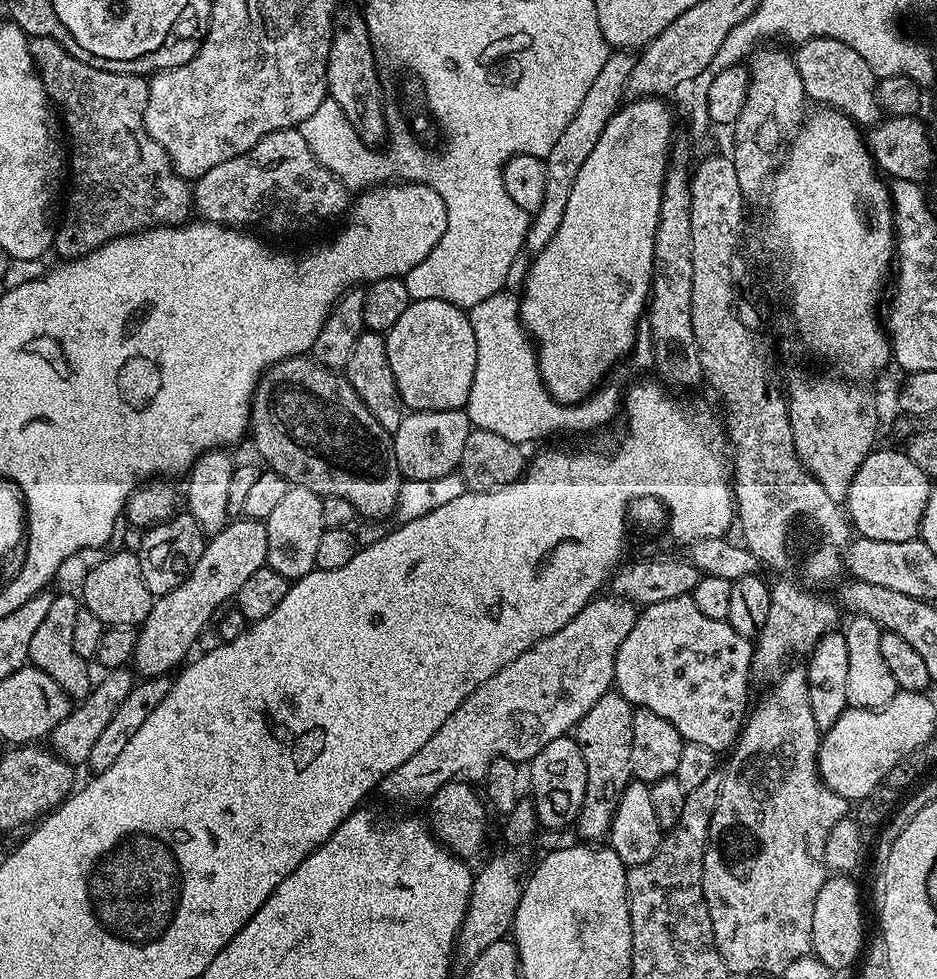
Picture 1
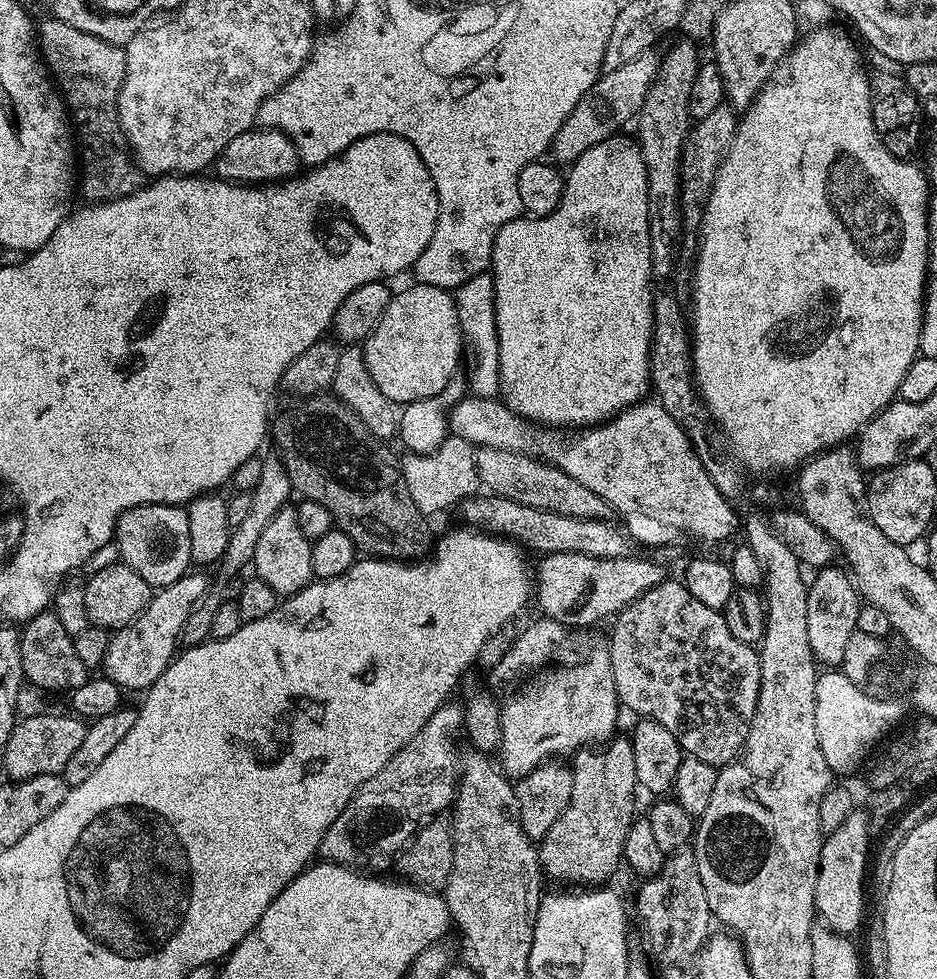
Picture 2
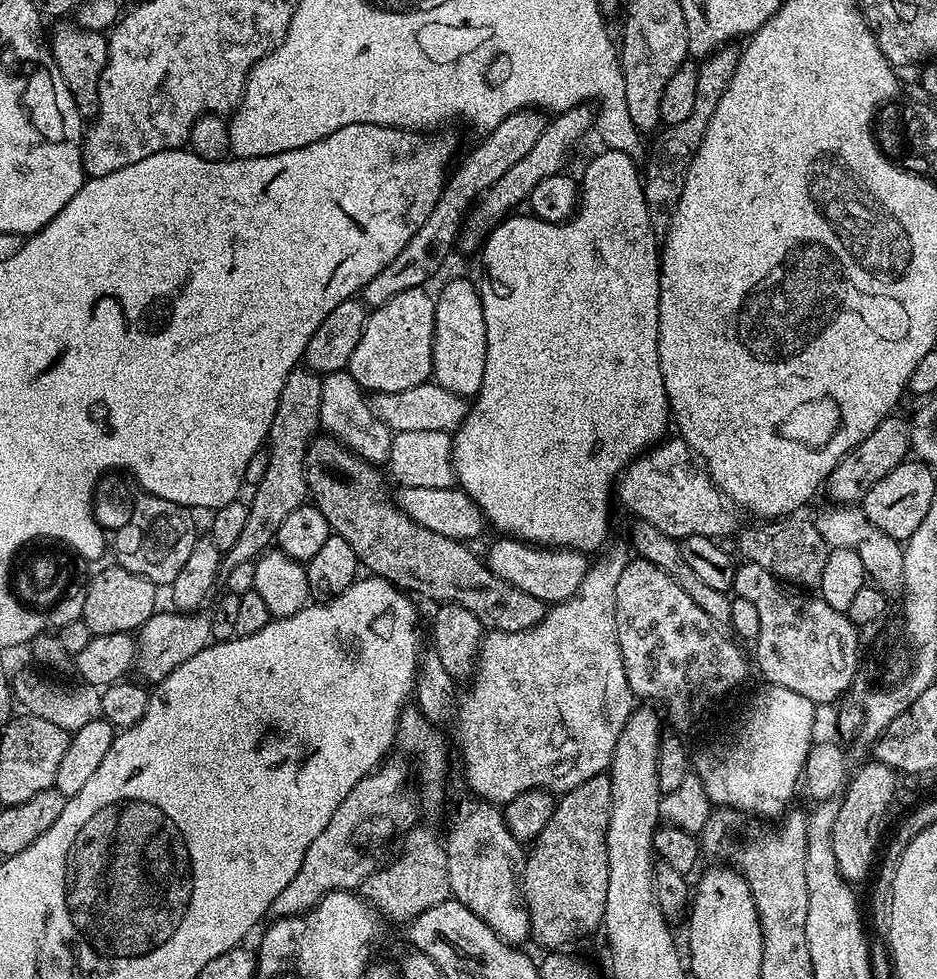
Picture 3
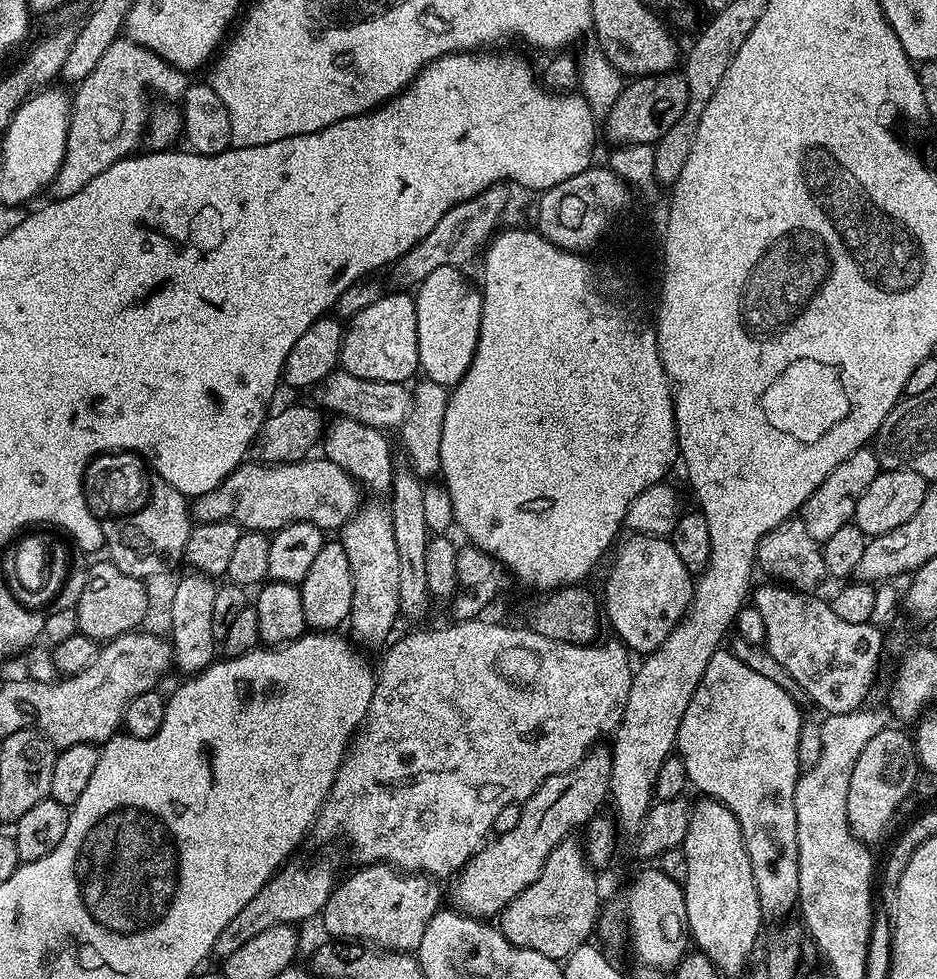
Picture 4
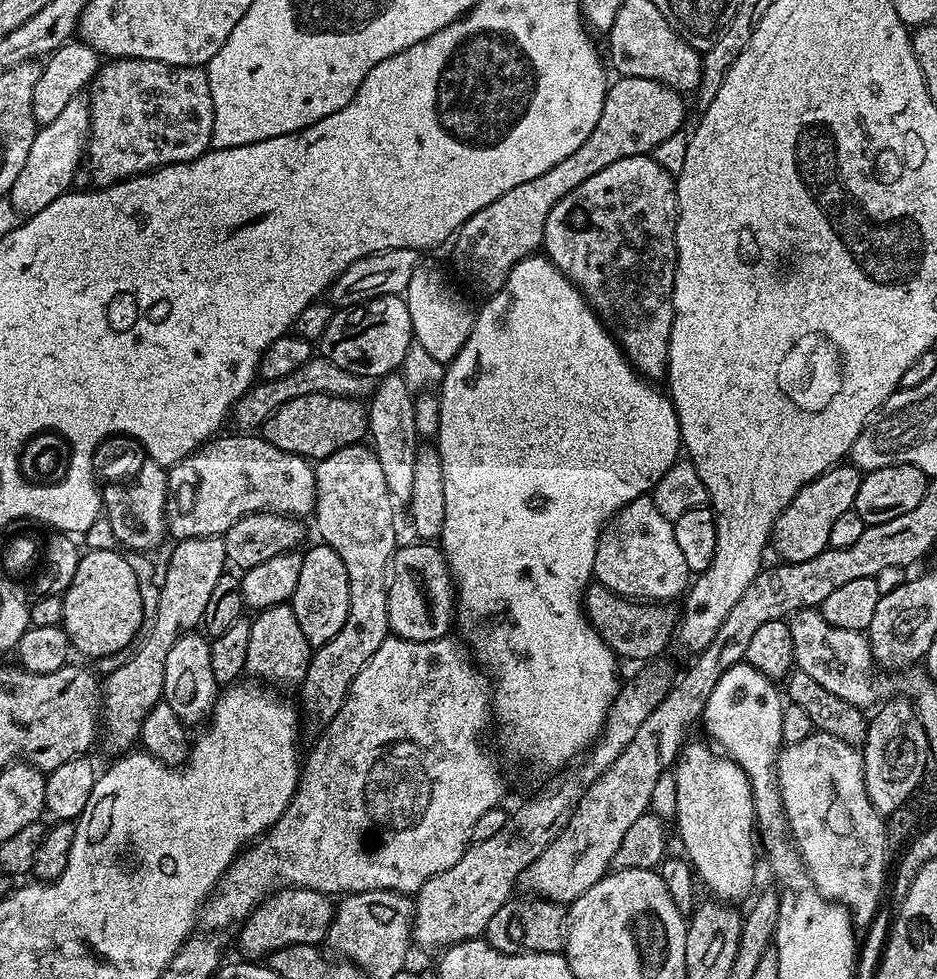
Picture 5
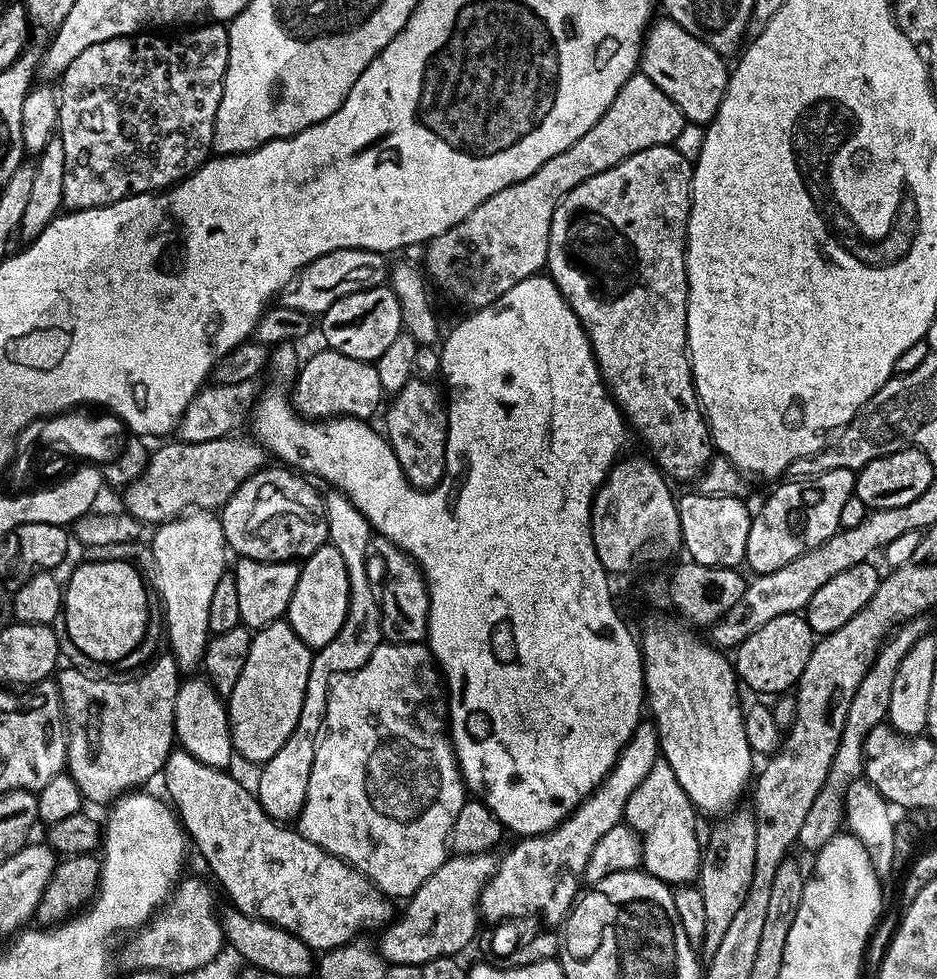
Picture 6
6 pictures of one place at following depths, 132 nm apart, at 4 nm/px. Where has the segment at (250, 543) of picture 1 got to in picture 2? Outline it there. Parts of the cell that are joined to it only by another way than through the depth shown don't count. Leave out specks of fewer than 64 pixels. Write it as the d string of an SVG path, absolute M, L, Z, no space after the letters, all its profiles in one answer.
M189 571L178 578L178 582L159 589L127 626L117 628L111 633L102 672L121 690L147 690L171 666L178 652L176 644L181 643L180 635L186 626L186 618L190 618L190 614L210 588L207 578L200 572L203 571Z

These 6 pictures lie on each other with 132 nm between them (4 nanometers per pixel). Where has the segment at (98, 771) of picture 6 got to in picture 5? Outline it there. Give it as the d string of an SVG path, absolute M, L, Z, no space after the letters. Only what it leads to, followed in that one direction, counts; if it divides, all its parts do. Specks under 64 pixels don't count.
M223 536L186 538L176 540L173 545L168 556L168 569L163 569L159 596L154 603L156 613L153 616L151 613L146 635L139 641L140 649L132 657L129 655L117 671L102 680L102 695L98 700L102 709L102 740L108 743L112 754L123 754L139 741L146 714L161 703L164 694L166 657L180 636L201 627L206 602L210 602L210 594L228 564Z

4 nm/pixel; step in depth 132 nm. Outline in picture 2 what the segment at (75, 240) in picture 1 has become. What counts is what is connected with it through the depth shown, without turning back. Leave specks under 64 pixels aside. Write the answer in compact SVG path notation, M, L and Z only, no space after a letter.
M51 18L39 21L38 47L74 125L74 136L78 141L78 188L79 191L84 191L85 201L117 200L137 192L142 187L142 176L128 147L128 140L124 137L116 109L120 87L126 78L124 48L117 46L113 41L86 34L66 22Z

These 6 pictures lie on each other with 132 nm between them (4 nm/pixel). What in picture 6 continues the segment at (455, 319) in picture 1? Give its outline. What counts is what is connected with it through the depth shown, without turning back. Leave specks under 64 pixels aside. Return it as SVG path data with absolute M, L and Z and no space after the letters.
M388 286L346 294L346 298L338 298L334 306L327 308L319 320L320 332L324 335L323 343L327 347L338 350L338 354L346 354L346 358L358 358L369 362L380 360L402 330L400 303Z

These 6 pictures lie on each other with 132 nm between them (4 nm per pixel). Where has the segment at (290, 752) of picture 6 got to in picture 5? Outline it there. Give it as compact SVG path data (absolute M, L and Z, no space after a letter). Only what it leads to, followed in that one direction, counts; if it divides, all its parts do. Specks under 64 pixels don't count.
M367 443L351 444L350 446L342 446L342 450L334 450L334 454L330 454L326 458L315 461L316 470L316 511L314 513L314 521L316 520L316 532L323 543L328 544L338 554L338 558L342 558L342 566L346 566L346 574L350 582L350 610L346 614L346 622L342 625L342 630L338 630L338 634L334 634L334 638L330 638L330 642L326 642L322 647L315 649L312 659L308 662L308 669L304 675L302 683L299 685L300 698L304 702L302 704L302 712L312 724L323 726L329 724L334 718L334 714L338 714L338 710L342 710L342 702L348 697L348 688L352 684L353 678L358 674L358 670L362 670L362 666L366 666L366 662L370 662L370 658L374 658L374 650L378 650L378 646L382 646L382 642L390 635L388 627L388 581L390 579L390 565L392 563L392 555L398 547L398 539L396 540L396 512L394 501L390 490L386 486L386 478L382 475L382 465L379 464L376 457L375 448Z

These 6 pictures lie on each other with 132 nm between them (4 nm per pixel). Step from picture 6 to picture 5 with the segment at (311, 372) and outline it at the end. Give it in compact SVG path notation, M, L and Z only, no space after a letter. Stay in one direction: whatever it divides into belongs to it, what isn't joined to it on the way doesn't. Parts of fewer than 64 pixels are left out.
M302 394L302 398L283 404L262 425L262 435L278 450L315 462L334 454L334 450L342 450L342 446L361 443L368 436L368 410L359 399L350 396Z

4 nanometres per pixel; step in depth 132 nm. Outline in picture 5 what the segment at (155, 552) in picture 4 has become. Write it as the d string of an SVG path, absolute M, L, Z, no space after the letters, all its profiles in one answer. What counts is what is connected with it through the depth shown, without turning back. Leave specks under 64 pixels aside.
M145 459L141 469L132 479L123 483L105 483L102 488L102 512L108 516L108 528L115 543L128 552L151 553L151 548L166 540L168 530L168 468L165 465Z

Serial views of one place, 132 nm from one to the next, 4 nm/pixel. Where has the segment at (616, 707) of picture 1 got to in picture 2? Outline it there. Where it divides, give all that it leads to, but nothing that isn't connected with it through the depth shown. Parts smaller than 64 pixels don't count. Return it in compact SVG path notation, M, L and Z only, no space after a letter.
M620 735L599 746L582 748L571 757L574 790L570 790L570 806L562 810L562 818L550 826L538 844L545 877L565 880L568 886L604 886L622 868L626 834L637 815L638 785L631 739Z

